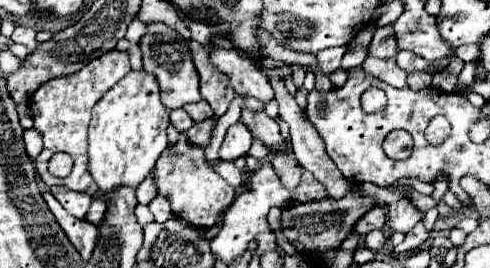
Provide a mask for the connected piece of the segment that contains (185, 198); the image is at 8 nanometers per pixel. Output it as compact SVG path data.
M180 133L174 145L168 145L154 167L156 173L156 189L170 201L170 207L176 217L188 221L194 227L210 227L216 219L232 205L236 191L224 183L224 179L216 173L212 163L206 161L204 147L188 141L184 133Z

